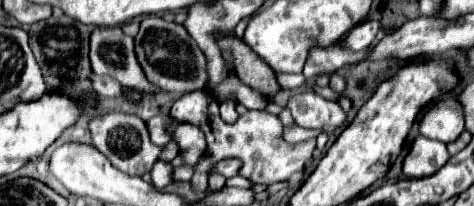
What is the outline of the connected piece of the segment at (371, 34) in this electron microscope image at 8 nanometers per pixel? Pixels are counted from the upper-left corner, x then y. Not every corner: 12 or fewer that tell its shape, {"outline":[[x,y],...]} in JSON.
{"outline":[[380,21],[352,27],[342,39],[352,51],[364,49],[376,39]]}

